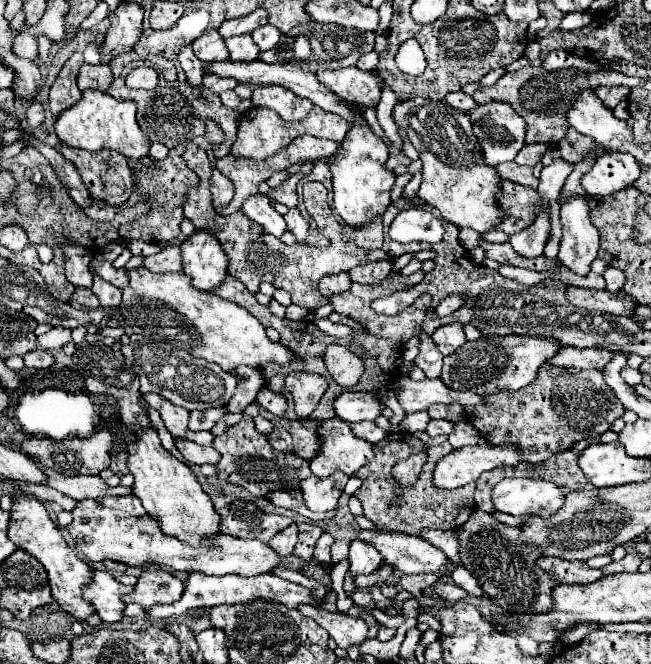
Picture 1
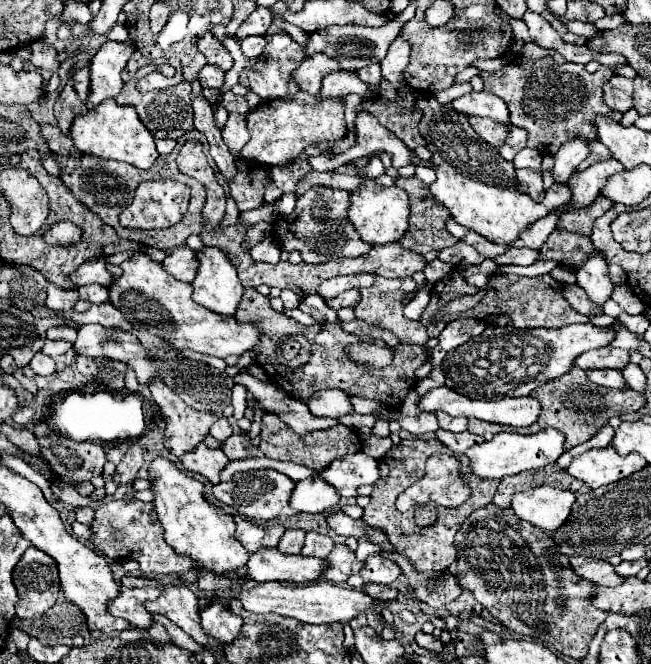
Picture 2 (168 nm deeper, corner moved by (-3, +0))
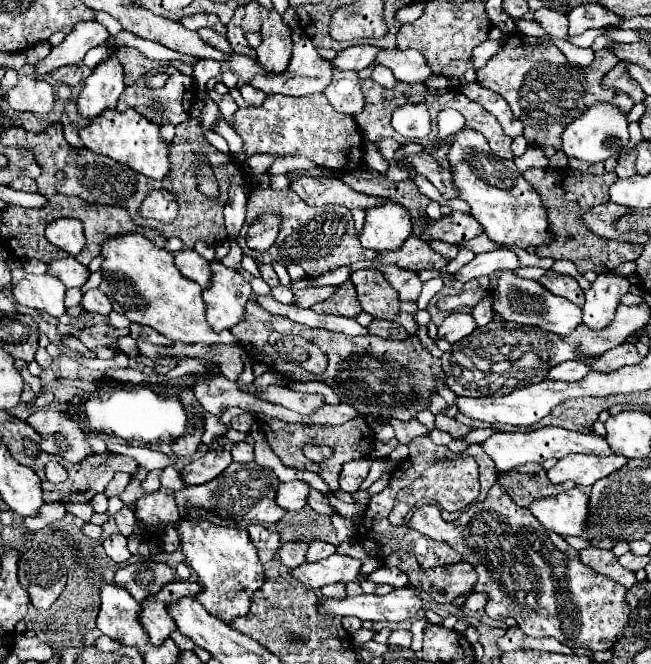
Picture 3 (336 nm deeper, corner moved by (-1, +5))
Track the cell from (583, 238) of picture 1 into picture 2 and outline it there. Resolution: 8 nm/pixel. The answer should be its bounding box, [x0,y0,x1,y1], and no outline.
[575,250,613,306]

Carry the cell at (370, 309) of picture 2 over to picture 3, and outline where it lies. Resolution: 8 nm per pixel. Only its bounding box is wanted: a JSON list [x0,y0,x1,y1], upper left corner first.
[351,269,418,335]

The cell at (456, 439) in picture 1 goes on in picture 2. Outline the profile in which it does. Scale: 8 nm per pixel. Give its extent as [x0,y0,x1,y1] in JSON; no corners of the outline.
[437,430,483,454]

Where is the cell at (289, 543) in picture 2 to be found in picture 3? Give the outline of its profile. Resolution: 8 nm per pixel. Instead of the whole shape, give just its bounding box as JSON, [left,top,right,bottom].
[279,543,307,569]

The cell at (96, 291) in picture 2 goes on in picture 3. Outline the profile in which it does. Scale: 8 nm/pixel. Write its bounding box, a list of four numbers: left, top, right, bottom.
[83,289,111,315]

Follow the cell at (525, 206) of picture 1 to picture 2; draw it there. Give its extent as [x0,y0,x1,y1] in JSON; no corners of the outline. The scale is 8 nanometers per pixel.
[557,194,613,236]

